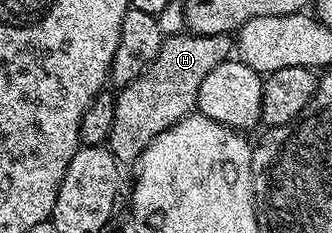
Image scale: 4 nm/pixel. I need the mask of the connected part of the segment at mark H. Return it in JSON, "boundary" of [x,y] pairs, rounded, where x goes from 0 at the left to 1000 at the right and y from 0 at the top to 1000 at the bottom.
{"boundary":[[[545,129],[536,155],[500,150],[479,232],[428,326],[349,399],[346,524],[322,605],[340,674],[370,712],[410,708],[458,601],[590,468],[611,335],[623,335],[648,283],[693,253],[705,223],[708,172],[690,146],[584,155],[566,129]]]}

